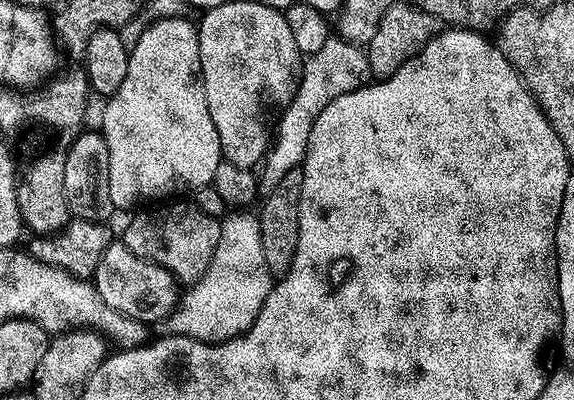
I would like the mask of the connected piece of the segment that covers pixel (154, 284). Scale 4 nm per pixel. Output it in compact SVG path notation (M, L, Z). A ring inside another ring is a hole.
M124 242L110 243L107 253L99 261L91 280L96 287L99 297L115 309L115 313L123 313L135 321L152 325L168 320L172 311L176 310L179 302L179 281L170 271L163 269L150 259L139 257L125 247Z

